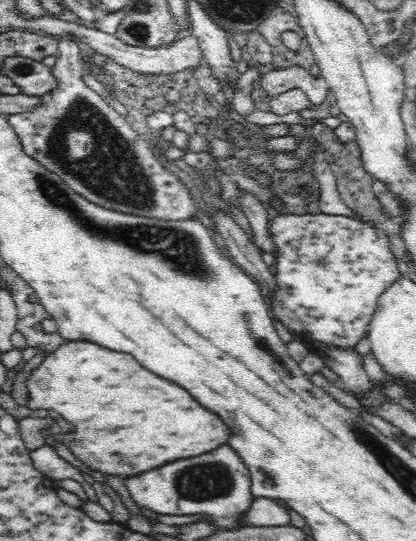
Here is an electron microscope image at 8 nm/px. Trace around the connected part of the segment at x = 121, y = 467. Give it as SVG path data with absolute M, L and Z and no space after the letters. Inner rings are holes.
M66 339L55 349L46 351L41 363L27 375L26 387L30 407L38 409L34 405L39 405L43 409L55 411L60 421L56 437L59 441L63 439L61 443L67 443L70 451L81 457L81 461L85 459L83 462L87 467L93 468L95 465L95 469L91 471L97 476L101 471L97 467L103 467L103 471L109 469L105 473L122 476L156 466L165 460L206 452L225 444L231 435L231 429L223 421L223 417L213 409L201 405L185 387L181 387L173 379L145 369L127 351L103 346L95 340ZM63 421L67 421L65 427L61 425Z

